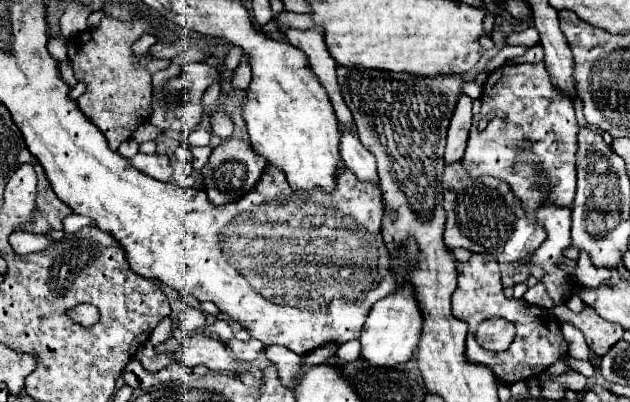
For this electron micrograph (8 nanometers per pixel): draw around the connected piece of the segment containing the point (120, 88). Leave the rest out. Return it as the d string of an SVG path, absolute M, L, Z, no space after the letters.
M104 17L98 29L84 31L68 39L68 61L74 69L74 77L86 85L86 91L78 99L80 111L94 123L106 137L110 149L132 137L136 127L150 117L152 111L152 75L156 71L168 69L172 61L164 59L136 59L132 55L132 45L152 27L144 19L118 21Z

